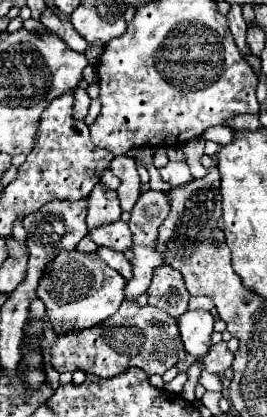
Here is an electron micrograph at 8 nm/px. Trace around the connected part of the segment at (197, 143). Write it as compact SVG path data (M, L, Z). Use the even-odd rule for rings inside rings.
M202 135L189 140L186 144L181 146L194 179L202 178L208 173L208 169L202 166L200 161L204 154L205 143L206 139Z

